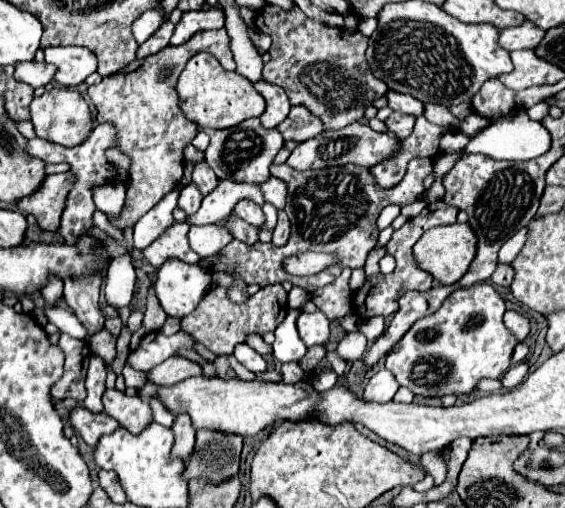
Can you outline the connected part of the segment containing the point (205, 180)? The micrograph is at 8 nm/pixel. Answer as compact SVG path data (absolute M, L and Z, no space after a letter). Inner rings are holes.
M198 162L194 166L194 174L192 174L192 182L200 188L200 192L206 196L210 194L216 186L218 186L218 176L214 174L214 170L206 164L206 162Z

